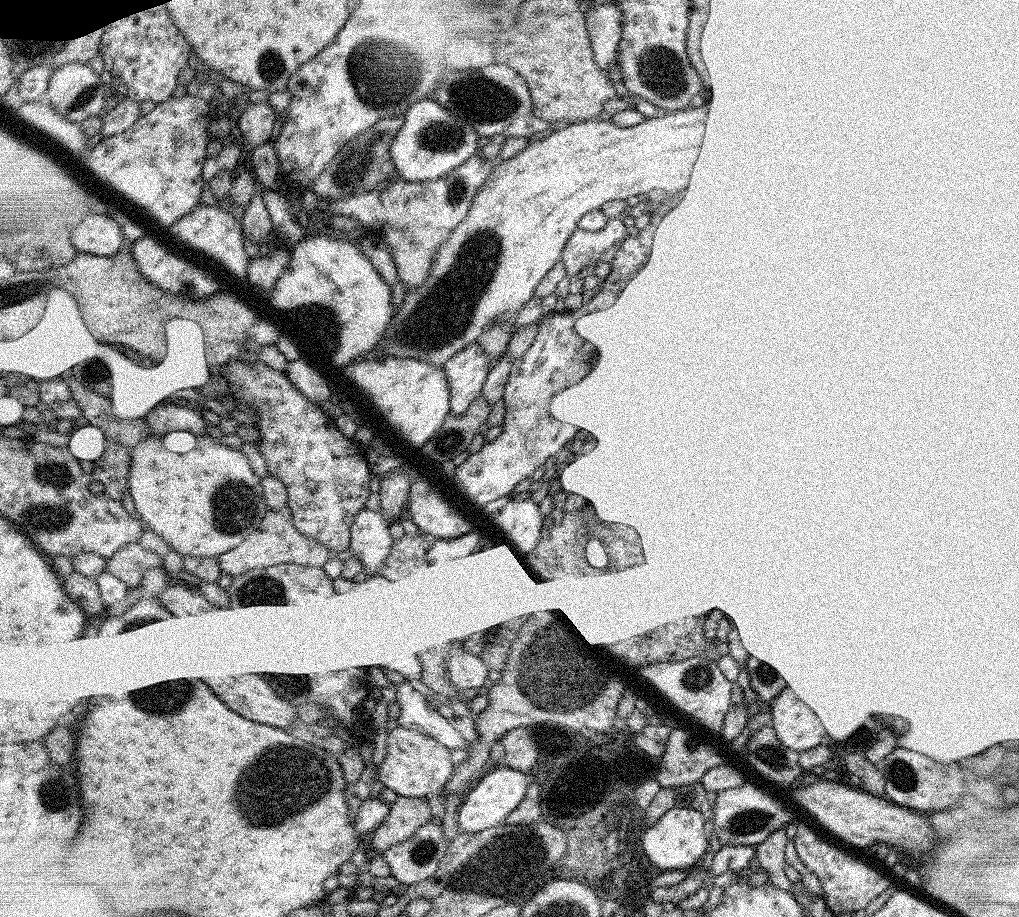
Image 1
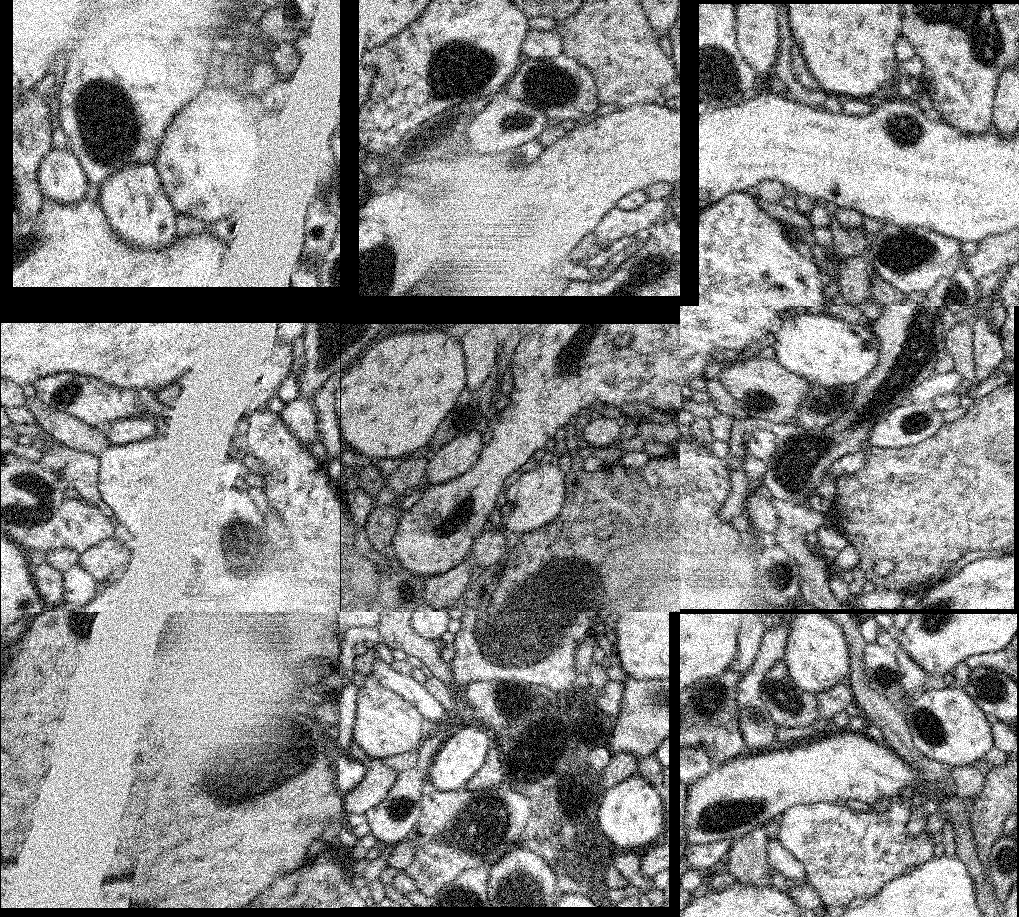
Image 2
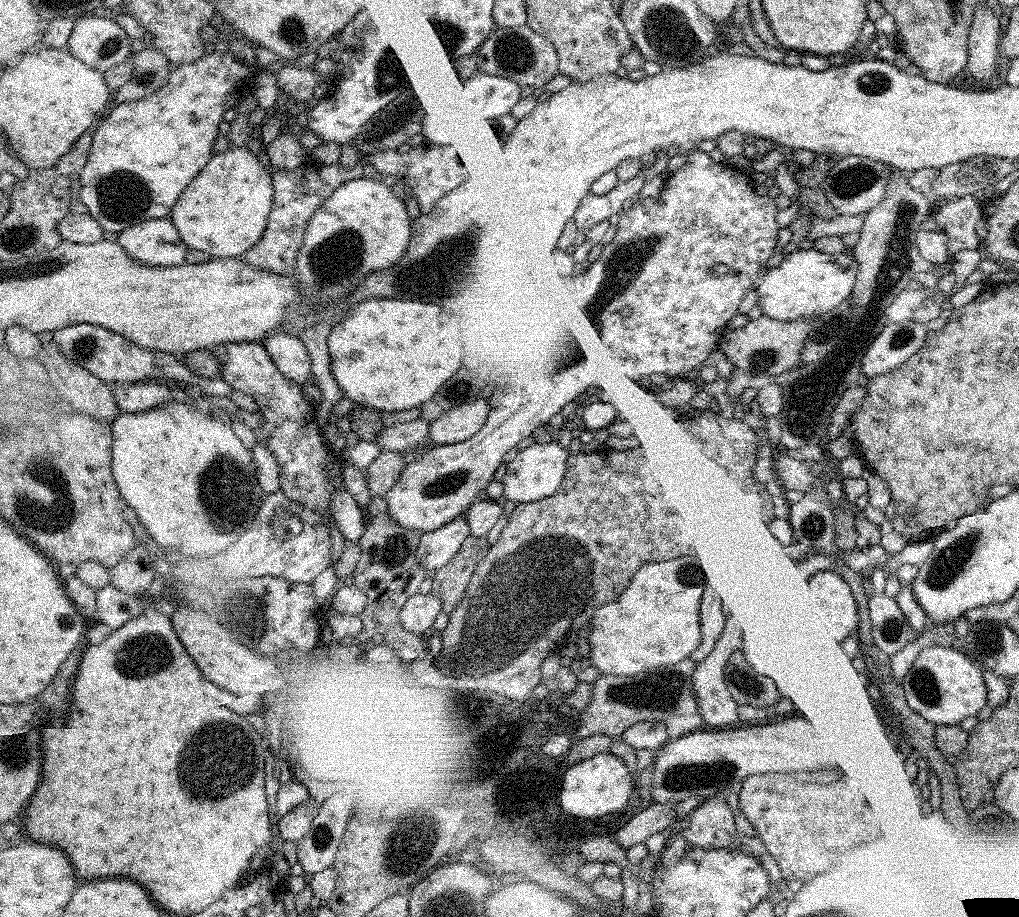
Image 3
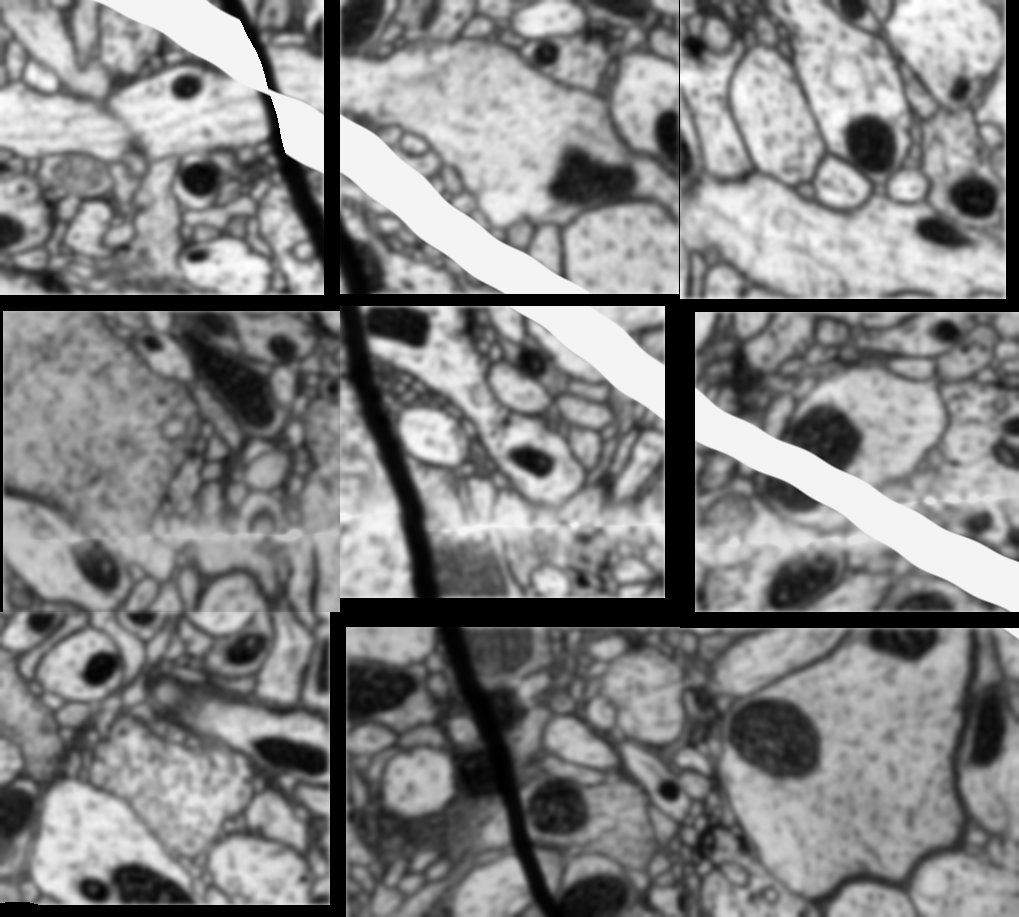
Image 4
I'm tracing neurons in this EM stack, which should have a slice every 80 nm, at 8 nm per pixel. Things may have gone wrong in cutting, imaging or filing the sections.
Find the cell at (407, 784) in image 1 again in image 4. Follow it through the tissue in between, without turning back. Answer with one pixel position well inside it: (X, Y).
(647, 685)

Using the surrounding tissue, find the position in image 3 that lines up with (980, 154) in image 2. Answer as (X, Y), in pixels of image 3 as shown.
(947, 104)

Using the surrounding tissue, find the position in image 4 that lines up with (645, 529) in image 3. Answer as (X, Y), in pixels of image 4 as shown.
(374, 476)

